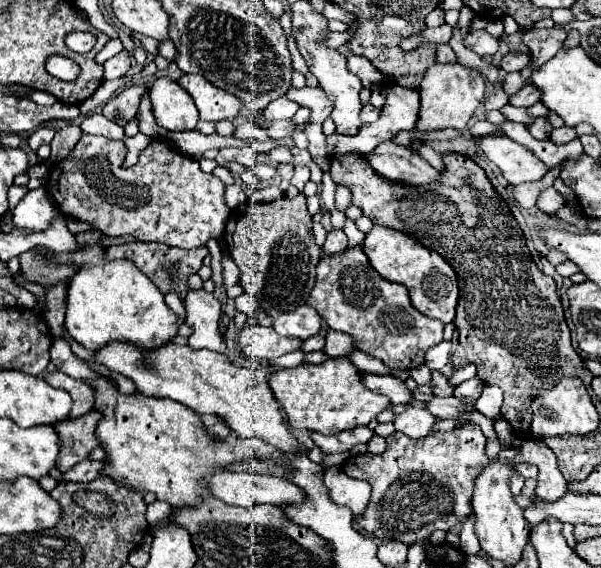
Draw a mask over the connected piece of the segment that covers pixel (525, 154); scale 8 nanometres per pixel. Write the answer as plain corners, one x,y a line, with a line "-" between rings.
480,136
476,146
492,160
510,184
536,182
546,174
546,166
526,146
506,136

